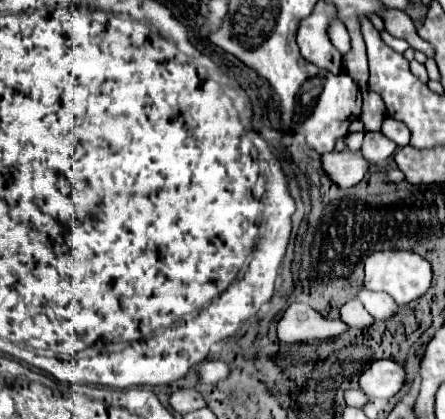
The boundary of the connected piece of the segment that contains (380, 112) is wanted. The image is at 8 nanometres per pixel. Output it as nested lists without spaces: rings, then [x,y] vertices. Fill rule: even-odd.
[[[363,88],[363,112],[361,120],[365,122],[365,132],[377,132],[385,118],[383,100],[369,88]]]

